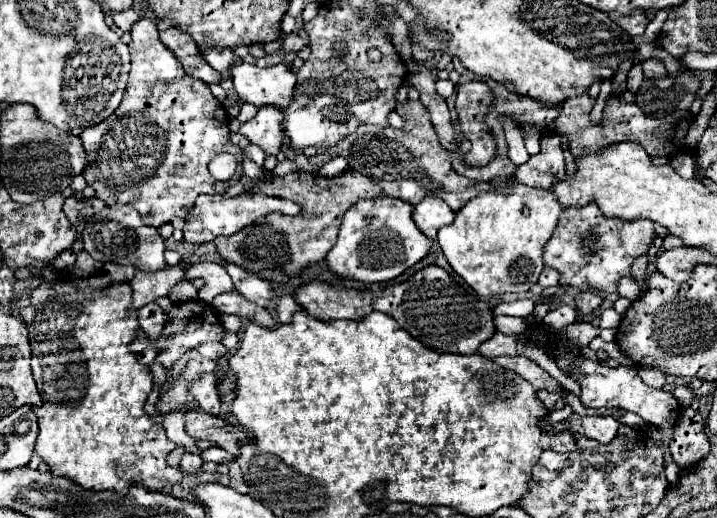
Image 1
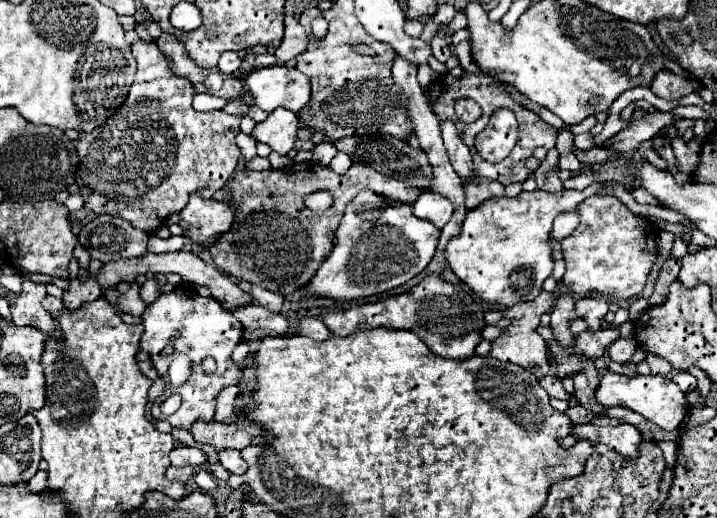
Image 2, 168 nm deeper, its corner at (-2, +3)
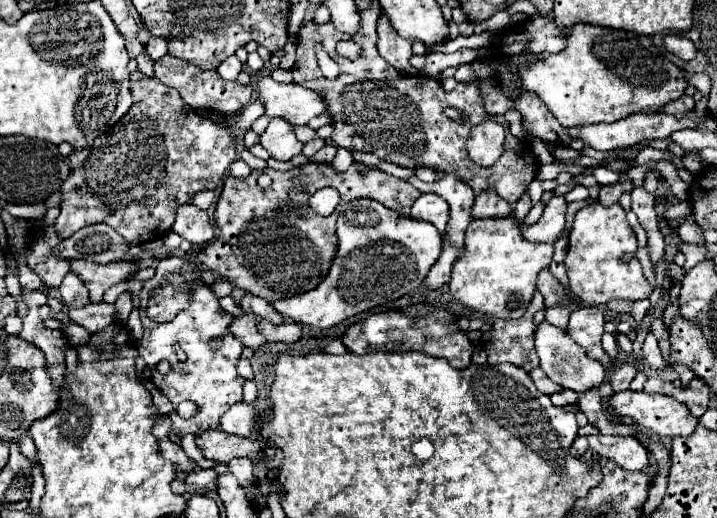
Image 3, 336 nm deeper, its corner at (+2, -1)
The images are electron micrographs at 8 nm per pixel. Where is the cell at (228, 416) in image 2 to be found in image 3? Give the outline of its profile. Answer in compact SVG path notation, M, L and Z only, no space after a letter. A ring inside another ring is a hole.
M239 401L229 407L229 411L221 417L219 429L225 433L249 437L255 429L255 407L247 405L245 401Z

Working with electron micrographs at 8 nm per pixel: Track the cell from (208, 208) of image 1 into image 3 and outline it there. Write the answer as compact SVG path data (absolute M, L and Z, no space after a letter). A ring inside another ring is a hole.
M191 203L177 207L177 219L173 223L173 231L195 245L209 243L215 237L215 225L211 223L207 211Z

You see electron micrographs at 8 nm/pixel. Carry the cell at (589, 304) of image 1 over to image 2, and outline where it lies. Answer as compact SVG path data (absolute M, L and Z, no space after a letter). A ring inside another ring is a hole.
M587 297L575 303L575 313L587 323L589 331L597 331L603 325L603 317L609 311L609 303L603 297Z

